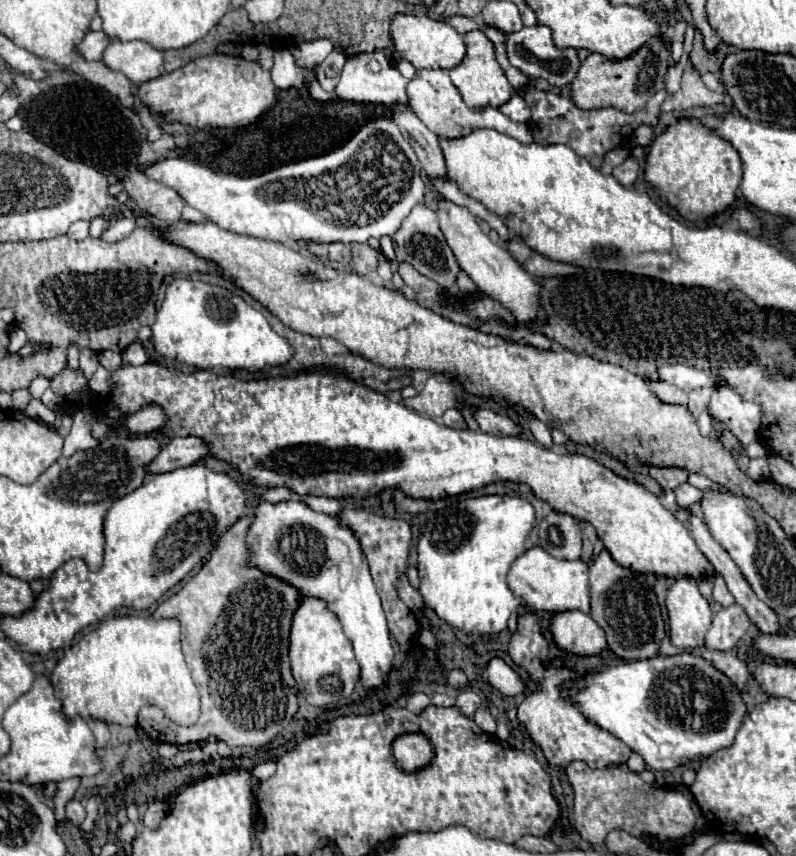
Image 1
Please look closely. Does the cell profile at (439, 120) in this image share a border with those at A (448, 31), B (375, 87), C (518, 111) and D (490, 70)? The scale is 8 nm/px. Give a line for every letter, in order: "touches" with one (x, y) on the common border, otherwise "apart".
A: touches (435, 68)
B: touches (407, 91)
C: touches (510, 118)
D: touches (464, 100)

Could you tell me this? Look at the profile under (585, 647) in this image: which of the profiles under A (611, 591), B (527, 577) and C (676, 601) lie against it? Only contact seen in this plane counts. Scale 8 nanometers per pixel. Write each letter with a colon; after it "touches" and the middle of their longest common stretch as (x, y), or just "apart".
A: touches (600, 627)
B: touches (572, 609)
C: apart

